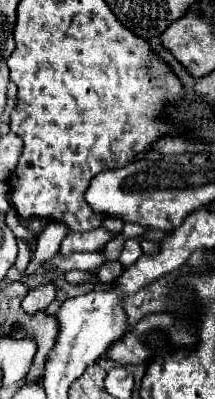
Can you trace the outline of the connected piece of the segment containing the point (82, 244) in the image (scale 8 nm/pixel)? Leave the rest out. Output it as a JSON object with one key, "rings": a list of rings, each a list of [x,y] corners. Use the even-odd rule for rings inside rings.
{"rings":[[[104,228],[90,230],[90,232],[72,232],[64,238],[60,246],[60,254],[70,256],[74,252],[96,252],[96,250],[102,250],[104,244],[108,244],[112,238],[116,238],[116,234]]]}

